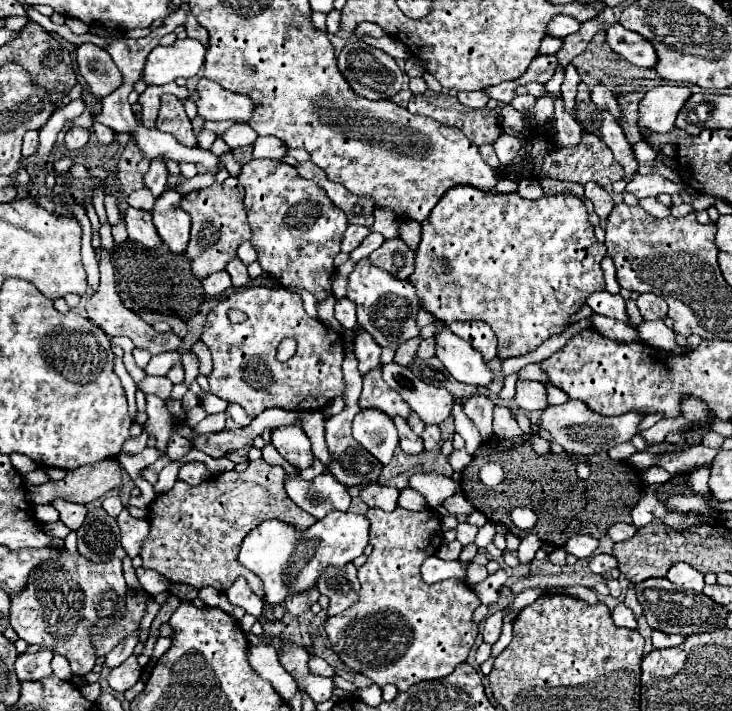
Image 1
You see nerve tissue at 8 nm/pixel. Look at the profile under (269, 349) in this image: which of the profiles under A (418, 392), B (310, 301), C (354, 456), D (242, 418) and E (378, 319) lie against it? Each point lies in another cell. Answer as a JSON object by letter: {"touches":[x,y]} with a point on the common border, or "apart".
{"A":"apart","B":{"touches":[302,303]},"C":{"touches":[343,375]},"D":{"touches":[243,408]},"E":"apart"}

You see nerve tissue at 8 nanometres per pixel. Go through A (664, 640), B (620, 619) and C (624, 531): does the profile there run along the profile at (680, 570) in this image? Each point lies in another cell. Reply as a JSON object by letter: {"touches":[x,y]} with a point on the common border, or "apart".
{"A":"apart","B":"apart","C":"apart"}

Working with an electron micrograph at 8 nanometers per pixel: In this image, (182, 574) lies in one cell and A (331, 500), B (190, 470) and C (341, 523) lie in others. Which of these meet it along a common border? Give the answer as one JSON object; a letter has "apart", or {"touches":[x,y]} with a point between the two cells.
{"A":{"touches":[296,503]},"B":{"touches":[193,484]},"C":{"touches":[250,531]}}

